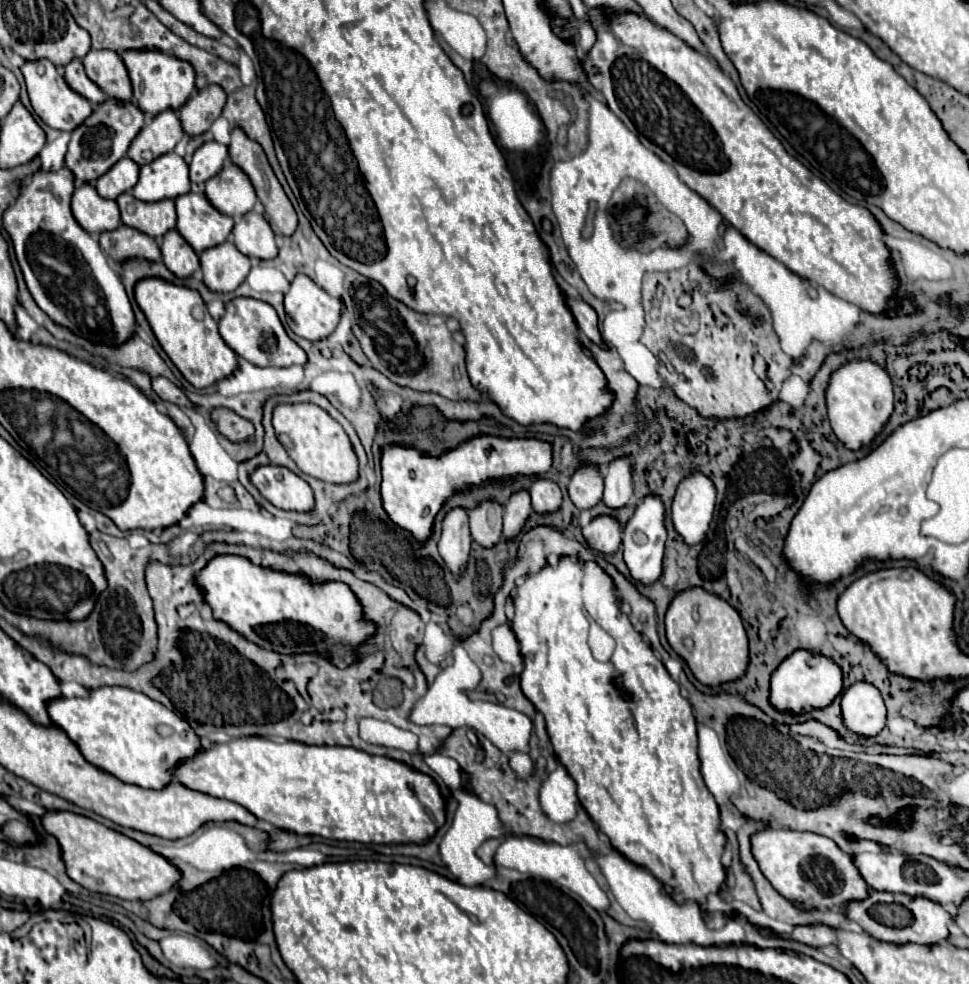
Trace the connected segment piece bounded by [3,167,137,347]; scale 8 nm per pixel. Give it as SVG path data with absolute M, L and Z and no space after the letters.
M67 167L55 173L35 173L31 183L21 189L15 205L9 205L3 213L3 227L13 241L35 303L51 321L87 341L119 347L135 337L135 313L107 255L71 213L73 187L75 177Z

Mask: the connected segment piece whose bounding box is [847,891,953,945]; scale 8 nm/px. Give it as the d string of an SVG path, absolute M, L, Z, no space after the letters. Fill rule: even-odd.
M871 891L867 899L863 901L853 901L847 905L849 909L849 919L855 921L857 925L861 925L869 935L873 935L875 939L879 941L887 941L887 943L895 943L895 945L905 945L905 943L919 943L919 945L937 945L939 941L945 941L949 937L949 925L953 921L953 915L949 911L945 911L939 903L935 901L929 901L925 897L907 897L903 893L887 893L887 891ZM877 903L901 903L905 905L911 913L913 913L913 923L911 927L905 927L905 929L891 929L891 927L885 927L881 923L877 923L871 915L869 915L869 909Z

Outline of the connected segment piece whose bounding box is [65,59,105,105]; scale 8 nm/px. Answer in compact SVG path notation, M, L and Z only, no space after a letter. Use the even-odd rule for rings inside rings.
M73 59L69 65L65 65L65 81L75 93L85 97L91 105L99 105L105 101L105 93L87 77L83 63L79 59Z

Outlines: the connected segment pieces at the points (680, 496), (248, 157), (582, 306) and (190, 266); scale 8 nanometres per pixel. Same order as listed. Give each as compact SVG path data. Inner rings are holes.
M691 473L679 483L671 505L671 519L675 533L685 545L697 545L705 541L713 507L715 487L703 473Z
M233 129L233 131L231 131L229 157L231 157L231 161L249 177L251 185L255 187L257 199L259 199L259 201L263 203L263 207L265 207L265 219L267 219L273 227L277 227L277 229L281 231L281 235L285 235L285 237L293 235L295 229L297 229L297 213L295 213L291 201L287 199L287 195L285 195L281 183L279 183L277 177L273 175L273 169L271 169L271 165L269 165L269 161L267 161L267 157L265 157L261 145L259 145L257 141L249 139L241 129Z
M567 297L567 305L571 307L573 317L575 317L579 329L581 329L595 345L599 345L601 349L607 349L607 343L603 341L603 337L601 337L601 333L599 333L599 329L597 329L597 321L599 321L599 319L597 319L595 309L589 307L587 303L575 301L575 299L571 299L571 297Z
M169 231L163 237L161 255L163 255L165 267L179 279L187 279L199 269L197 253L189 247L189 243L177 231Z

